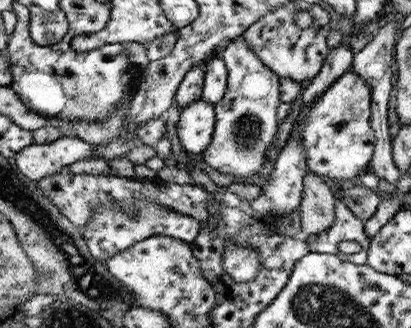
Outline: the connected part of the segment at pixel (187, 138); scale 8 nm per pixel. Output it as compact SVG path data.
M201 98L189 103L181 111L179 123L177 123L177 137L190 156L201 154L211 144L214 139L215 118L213 104Z

